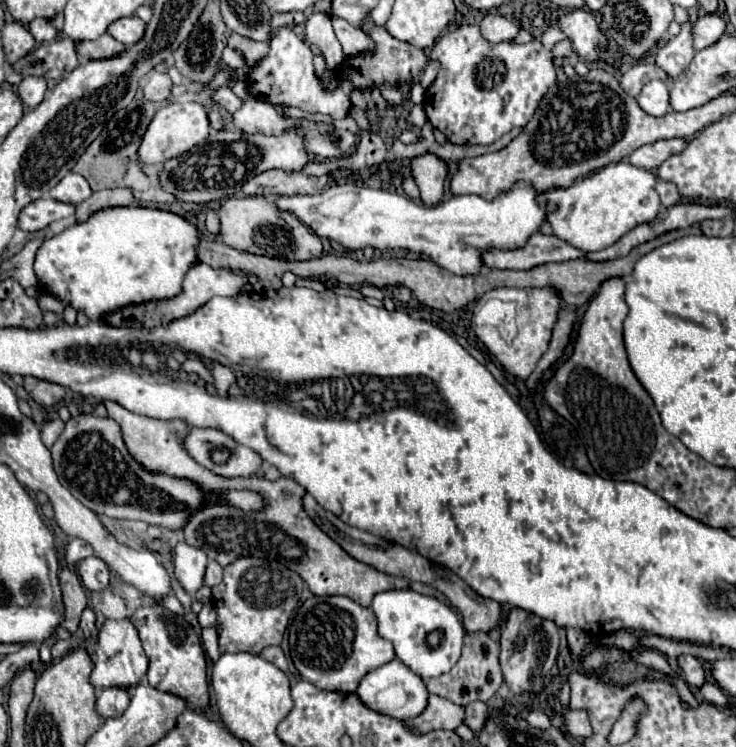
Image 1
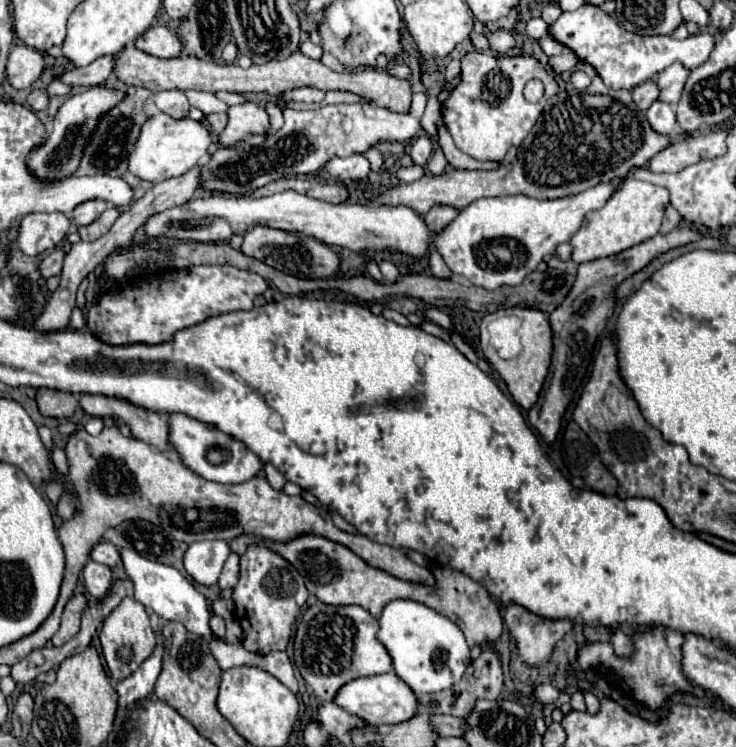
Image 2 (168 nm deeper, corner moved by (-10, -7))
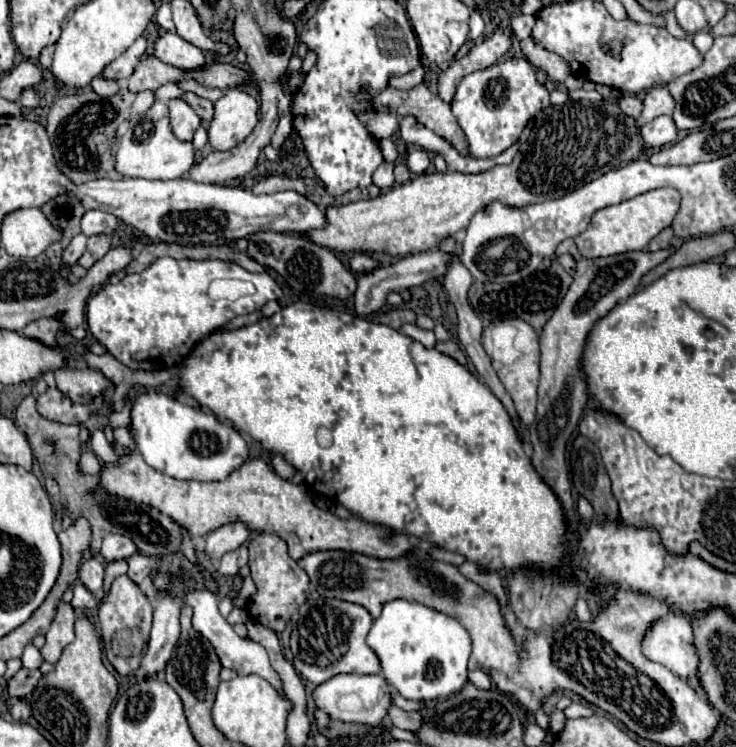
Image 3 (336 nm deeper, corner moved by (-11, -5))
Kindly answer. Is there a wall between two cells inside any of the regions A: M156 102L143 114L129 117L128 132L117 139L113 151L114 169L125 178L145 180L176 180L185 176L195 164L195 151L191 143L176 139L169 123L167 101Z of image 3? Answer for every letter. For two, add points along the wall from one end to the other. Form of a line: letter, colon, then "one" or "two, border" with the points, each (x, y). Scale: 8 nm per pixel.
A: one

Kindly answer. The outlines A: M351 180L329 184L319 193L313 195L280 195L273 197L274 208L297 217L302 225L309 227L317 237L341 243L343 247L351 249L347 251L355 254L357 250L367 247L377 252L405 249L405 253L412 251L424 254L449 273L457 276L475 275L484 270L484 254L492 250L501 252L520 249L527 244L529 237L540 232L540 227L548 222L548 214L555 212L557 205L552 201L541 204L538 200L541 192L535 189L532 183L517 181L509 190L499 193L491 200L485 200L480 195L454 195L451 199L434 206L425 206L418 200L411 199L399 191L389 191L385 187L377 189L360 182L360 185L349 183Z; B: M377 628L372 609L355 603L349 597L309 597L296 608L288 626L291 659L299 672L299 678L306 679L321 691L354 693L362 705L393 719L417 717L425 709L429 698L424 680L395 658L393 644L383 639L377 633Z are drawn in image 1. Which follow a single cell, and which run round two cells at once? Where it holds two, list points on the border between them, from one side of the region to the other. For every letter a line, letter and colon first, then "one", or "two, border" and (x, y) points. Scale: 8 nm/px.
A: one
B: two, border (394, 658), (370, 670), (359, 681), (354, 692)

